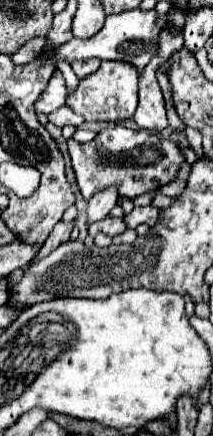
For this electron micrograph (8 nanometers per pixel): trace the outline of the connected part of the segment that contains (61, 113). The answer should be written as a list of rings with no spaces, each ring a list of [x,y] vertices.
[[[61,106],[61,108],[57,108],[55,112],[51,112],[51,114],[49,114],[49,122],[53,122],[53,124],[59,126],[59,128],[63,128],[63,126],[67,126],[67,124],[71,124],[71,126],[81,126],[81,124],[83,124],[81,116],[75,114],[69,106]]]

